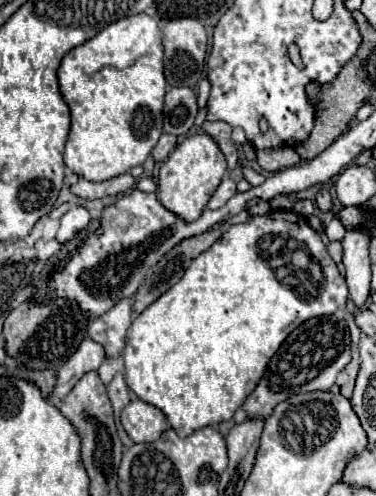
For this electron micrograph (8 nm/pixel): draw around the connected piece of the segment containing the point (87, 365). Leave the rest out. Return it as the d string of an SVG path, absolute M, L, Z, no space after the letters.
M85 339L79 345L79 349L73 353L73 357L69 357L69 361L59 369L55 395L63 399L85 373L97 371L99 365L105 361L105 357L107 357L107 353L101 343L97 343L93 339Z

